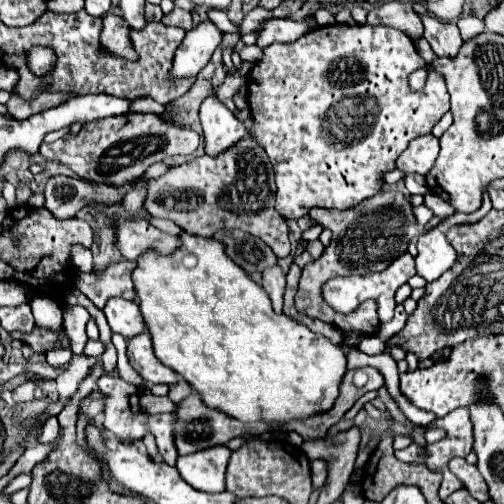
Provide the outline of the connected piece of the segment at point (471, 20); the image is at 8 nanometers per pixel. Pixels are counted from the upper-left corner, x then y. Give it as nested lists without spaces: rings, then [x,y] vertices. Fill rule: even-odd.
[[[470,15],[470,17],[460,17],[458,19],[458,29],[460,29],[462,41],[470,41],[476,35],[480,35],[486,27],[484,27],[484,21],[482,19],[476,19],[476,17]]]

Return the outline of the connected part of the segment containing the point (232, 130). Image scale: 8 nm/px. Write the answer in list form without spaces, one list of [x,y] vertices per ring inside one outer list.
[[[214,95],[202,103],[200,121],[204,129],[204,149],[210,157],[222,155],[246,135],[244,123],[238,121]]]

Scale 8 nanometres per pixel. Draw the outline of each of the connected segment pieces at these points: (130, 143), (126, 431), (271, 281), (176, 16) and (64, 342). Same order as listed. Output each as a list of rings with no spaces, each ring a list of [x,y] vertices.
[[[124,113],[84,123],[76,137],[68,133],[54,143],[42,143],[40,153],[50,161],[70,167],[82,179],[120,187],[140,179],[150,165],[172,155],[192,155],[196,147],[198,135],[190,129],[166,123],[152,113]]]
[[[102,375],[98,379],[96,387],[104,395],[104,427],[118,441],[132,443],[132,441],[142,440],[148,431],[148,433],[152,433],[156,437],[156,445],[158,445],[158,451],[160,451],[164,463],[176,465],[178,451],[174,447],[174,435],[172,435],[172,427],[174,427],[174,415],[172,413],[162,413],[162,415],[146,415],[146,413],[142,413],[139,405],[139,394],[142,394],[142,392],[137,387],[132,387],[130,383],[124,383],[118,377]]]
[[[272,265],[272,267],[262,271],[262,287],[270,295],[274,309],[278,313],[282,313],[282,295],[284,295],[286,279],[284,279],[284,273],[282,273],[280,265]]]
[[[174,7],[172,13],[164,15],[164,17],[162,17],[162,23],[164,23],[164,25],[180,27],[180,29],[184,29],[184,31],[190,31],[192,25],[194,25],[194,23],[192,23],[192,13],[186,11],[186,9],[178,9],[178,7]]]
[[[34,327],[32,329],[32,333],[20,333],[20,331],[14,331],[14,333],[10,333],[12,335],[12,339],[18,339],[18,341],[24,341],[26,345],[30,345],[32,347],[32,351],[36,351],[36,353],[48,353],[50,349],[54,349],[54,347],[70,347],[70,341],[68,341],[68,337],[66,337],[66,333],[64,333],[64,329],[60,329],[60,331],[50,331],[50,329],[46,329],[46,327]]]

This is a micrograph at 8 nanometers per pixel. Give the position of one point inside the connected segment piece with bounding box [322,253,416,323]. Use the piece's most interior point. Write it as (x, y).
(344, 294)

